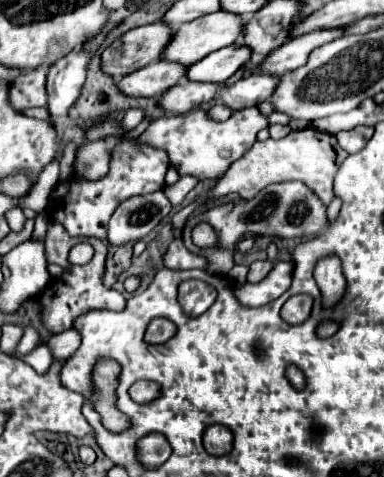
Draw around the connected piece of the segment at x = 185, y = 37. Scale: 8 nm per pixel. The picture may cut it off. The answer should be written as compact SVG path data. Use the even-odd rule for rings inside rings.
M225 10L207 14L199 20L193 20L193 22L187 22L187 24L179 26L171 44L165 48L163 58L175 60L175 62L181 62L181 64L193 64L197 60L203 60L205 56L209 56L215 50L221 50L225 46L235 44L243 36L243 28L245 28L245 22L241 20L239 14L225 12Z

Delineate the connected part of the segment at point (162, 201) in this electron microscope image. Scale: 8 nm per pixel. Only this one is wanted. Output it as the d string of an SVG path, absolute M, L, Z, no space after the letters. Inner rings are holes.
M161 190L125 200L109 220L107 242L113 246L125 246L127 242L145 238L171 212L171 208L171 202Z

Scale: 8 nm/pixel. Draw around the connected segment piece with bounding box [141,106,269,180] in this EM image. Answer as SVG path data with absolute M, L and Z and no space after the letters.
M257 106L237 110L227 122L217 122L209 118L209 114L203 108L195 108L187 114L163 116L151 122L149 128L141 134L141 140L165 148L171 164L179 170L181 176L193 174L199 180L203 180L223 176L231 162L241 158L251 148L251 140L255 140L257 132L263 128L269 128L269 120L265 114L261 114Z

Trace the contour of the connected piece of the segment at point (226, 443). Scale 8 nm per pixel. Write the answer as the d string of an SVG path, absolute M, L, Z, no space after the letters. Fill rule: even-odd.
M211 424L203 434L203 446L209 454L223 456L233 448L233 432L227 426Z

